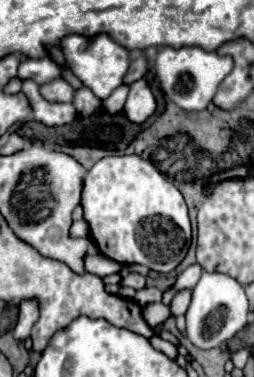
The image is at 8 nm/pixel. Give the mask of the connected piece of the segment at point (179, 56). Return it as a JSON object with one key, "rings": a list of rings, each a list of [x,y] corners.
{"rings":[[[162,47],[156,55],[156,77],[160,81],[166,97],[186,111],[202,111],[212,101],[220,81],[232,71],[234,61],[228,55],[218,55],[216,51],[204,51],[200,47]]]}

